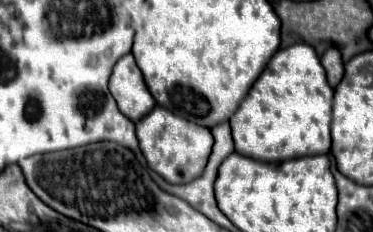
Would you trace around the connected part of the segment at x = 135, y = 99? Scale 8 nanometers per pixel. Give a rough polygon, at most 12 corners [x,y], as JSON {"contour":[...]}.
{"contour":[[131,53],[117,61],[109,91],[137,123],[155,107]]}

